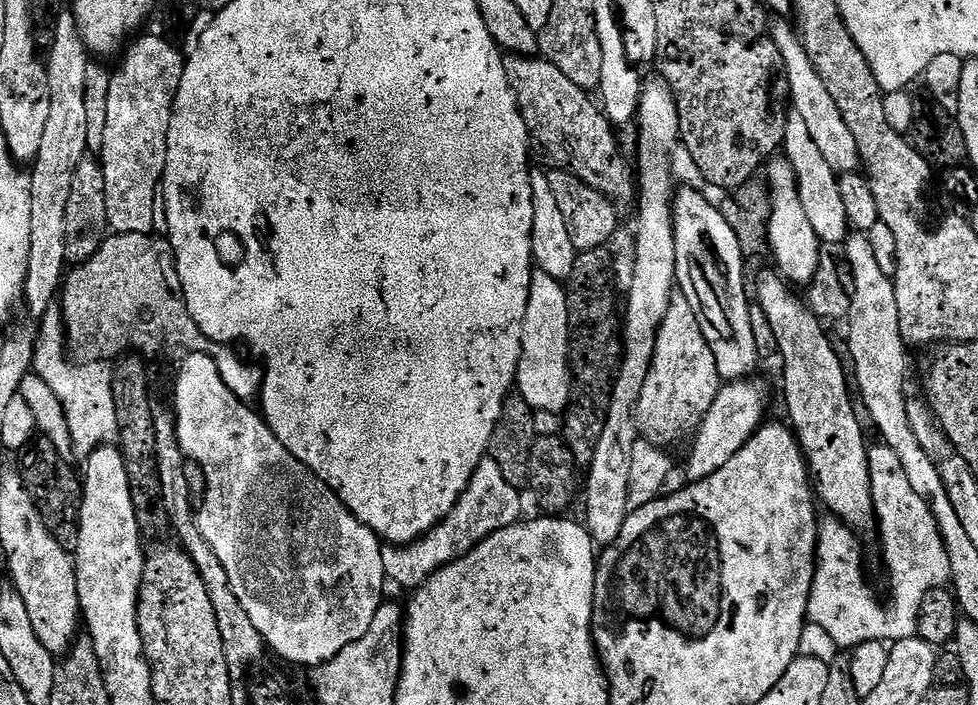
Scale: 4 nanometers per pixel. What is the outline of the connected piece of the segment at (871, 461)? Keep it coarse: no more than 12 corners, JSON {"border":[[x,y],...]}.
{"border":[[868,449],[892,579],[864,581],[853,529],[821,519],[808,620],[840,650],[916,636],[918,606],[951,581],[928,503],[898,454]]}

